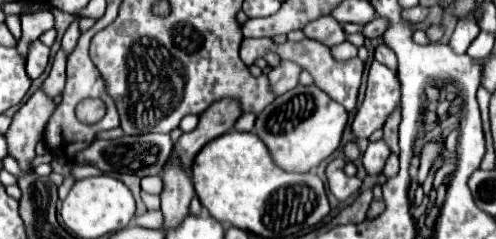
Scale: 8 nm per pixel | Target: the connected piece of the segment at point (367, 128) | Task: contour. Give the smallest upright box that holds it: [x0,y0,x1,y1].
[352,62,400,140]

